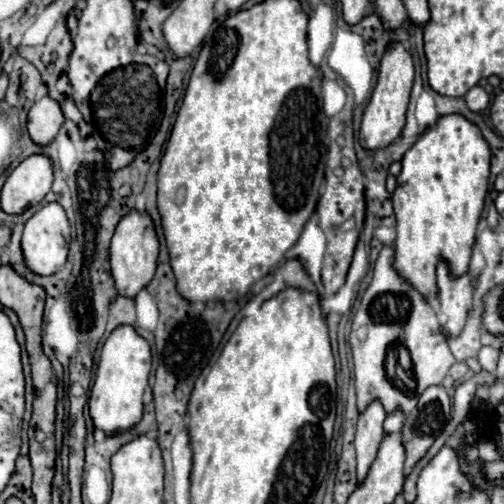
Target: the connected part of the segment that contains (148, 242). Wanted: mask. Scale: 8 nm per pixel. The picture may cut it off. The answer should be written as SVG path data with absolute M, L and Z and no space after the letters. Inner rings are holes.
M130 211L116 227L110 245L110 269L116 283L116 289L122 297L134 299L154 277L158 259L158 237L154 231L154 223L146 213Z

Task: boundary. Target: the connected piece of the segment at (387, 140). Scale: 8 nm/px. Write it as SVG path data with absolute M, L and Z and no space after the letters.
M402 43L390 45L388 51L382 57L380 69L378 69L378 81L374 87L374 93L370 97L370 103L366 105L362 125L360 125L360 145L364 149L384 149L392 145L406 123L406 107L410 101L410 91L412 91L412 81L414 81L414 59L412 55L404 49Z

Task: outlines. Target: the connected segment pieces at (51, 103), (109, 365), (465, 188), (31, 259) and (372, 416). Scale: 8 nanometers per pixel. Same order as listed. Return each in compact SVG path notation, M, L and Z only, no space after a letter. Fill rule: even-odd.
M46 95L34 103L28 113L28 135L40 147L50 145L58 135L62 123L64 115L60 111L60 105Z
M130 325L116 327L106 339L96 369L96 379L90 389L90 417L96 429L106 435L118 435L130 431L142 419L142 393L148 385L152 353L146 339L136 335Z
M444 115L438 119L434 129L428 129L420 139L406 151L402 159L402 171L396 177L398 187L392 193L396 213L396 247L394 247L394 269L398 275L412 283L424 299L438 295L436 265L446 261L452 277L460 277L468 271L470 255L474 247L476 227L484 207L490 177L490 147L480 135L478 127L466 121L462 115Z
M58 203L44 205L24 225L24 235L22 235L24 263L36 275L54 275L66 263L68 245L70 245L70 223L62 205Z
M374 401L358 419L358 429L356 429L356 459L358 459L358 467L356 467L356 477L358 483L362 483L370 471L372 461L378 455L378 447L384 439L384 419L386 419L386 411L384 407Z

